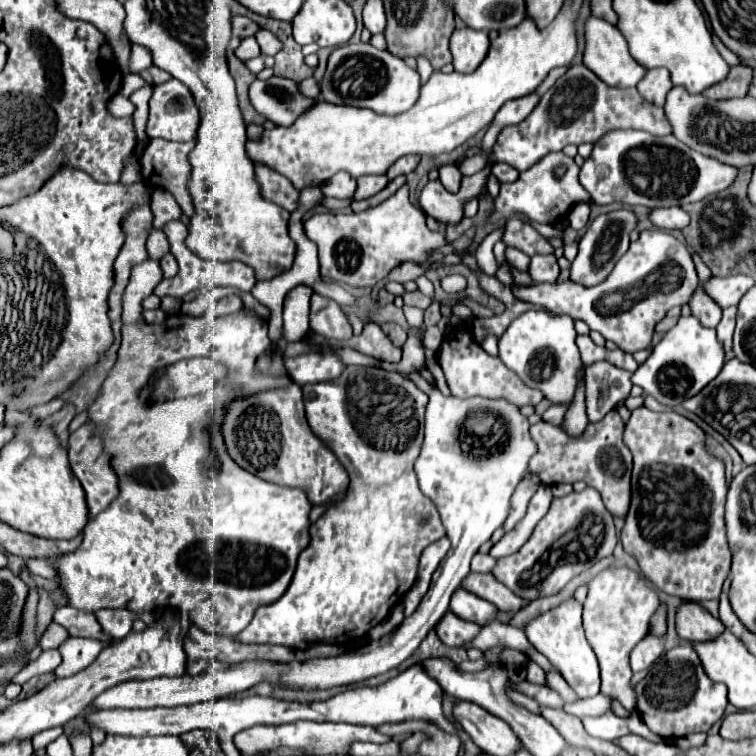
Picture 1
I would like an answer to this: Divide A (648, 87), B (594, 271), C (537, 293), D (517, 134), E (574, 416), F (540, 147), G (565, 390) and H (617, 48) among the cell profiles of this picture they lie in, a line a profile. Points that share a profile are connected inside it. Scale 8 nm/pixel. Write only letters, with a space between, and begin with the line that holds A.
A
B
C
D F
E
G
H

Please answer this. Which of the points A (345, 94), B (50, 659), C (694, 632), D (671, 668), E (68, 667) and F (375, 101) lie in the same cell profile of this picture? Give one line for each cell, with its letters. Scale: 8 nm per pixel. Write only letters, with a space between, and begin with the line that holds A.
A F
B
C
D
E

